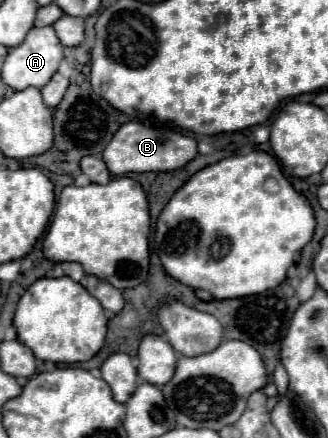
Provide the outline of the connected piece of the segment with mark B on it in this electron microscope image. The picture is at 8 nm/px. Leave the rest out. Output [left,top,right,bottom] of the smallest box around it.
[103,121,197,175]

